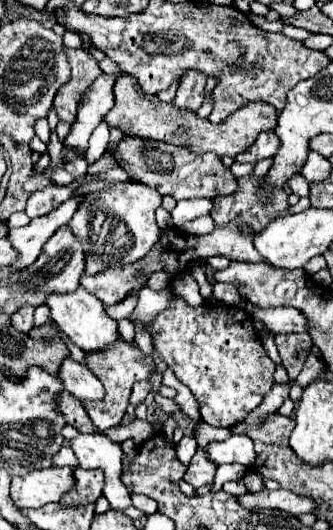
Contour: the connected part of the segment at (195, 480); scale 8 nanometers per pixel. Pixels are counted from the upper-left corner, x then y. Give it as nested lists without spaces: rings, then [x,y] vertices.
[[[198,448],[196,454],[194,454],[192,460],[190,460],[190,466],[188,466],[186,474],[184,474],[184,480],[186,480],[188,484],[192,484],[194,488],[208,486],[208,484],[214,482],[216,468],[218,468],[218,466],[206,458],[206,452],[204,452],[202,448]]]

